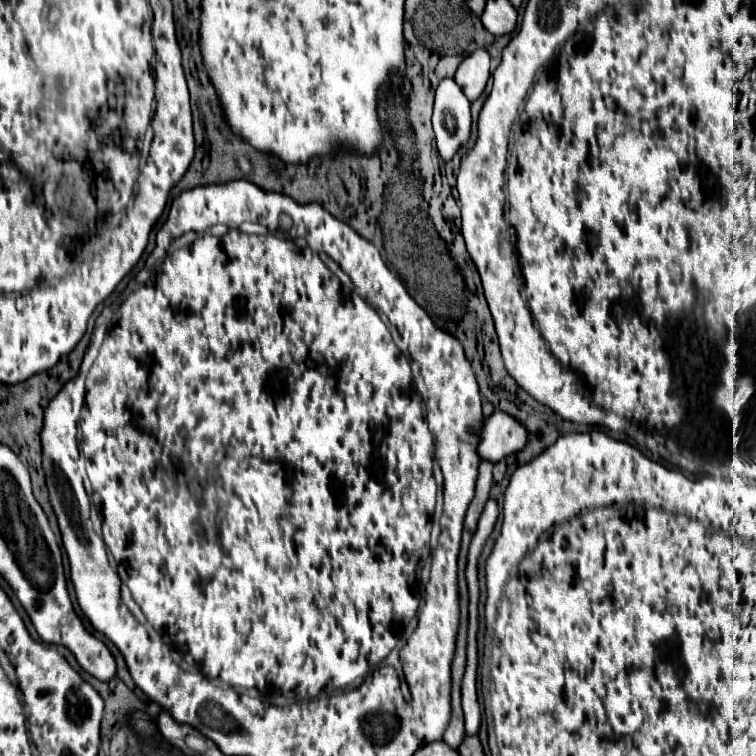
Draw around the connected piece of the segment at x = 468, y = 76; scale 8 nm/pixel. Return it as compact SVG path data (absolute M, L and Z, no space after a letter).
M477 49L475 53L471 53L455 73L455 83L463 89L469 101L475 101L483 93L487 79L489 79L489 53L485 49Z

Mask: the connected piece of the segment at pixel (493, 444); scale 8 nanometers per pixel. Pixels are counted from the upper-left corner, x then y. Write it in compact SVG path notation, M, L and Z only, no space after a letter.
M495 411L489 419L485 419L479 455L491 463L497 463L507 455L519 453L527 441L529 431L523 423L505 411Z

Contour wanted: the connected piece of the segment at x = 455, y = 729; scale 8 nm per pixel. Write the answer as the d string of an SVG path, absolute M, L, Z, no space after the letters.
M453 677L453 693L451 693L451 705L453 705L453 713L451 713L451 723L443 735L443 741L457 749L463 739L465 739L465 723L463 723L463 711L461 711L461 685L455 685L455 677Z

